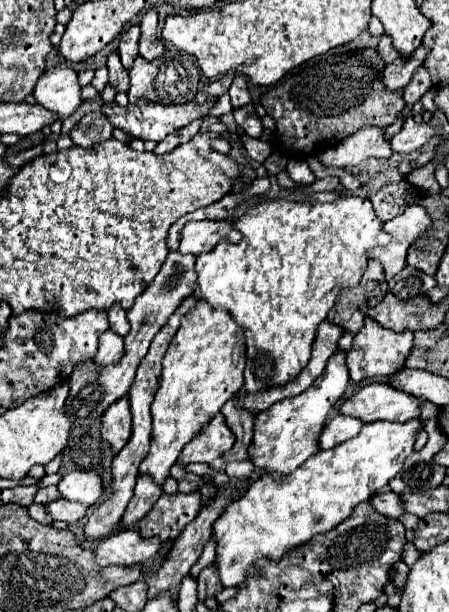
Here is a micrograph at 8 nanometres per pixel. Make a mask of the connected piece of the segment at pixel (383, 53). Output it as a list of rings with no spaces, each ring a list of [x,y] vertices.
[[[383,36],[383,38],[381,38],[381,42],[379,42],[379,46],[377,46],[377,52],[379,52],[379,56],[383,58],[385,64],[391,64],[391,62],[395,62],[395,60],[399,58],[399,52],[395,52],[389,36]]]

